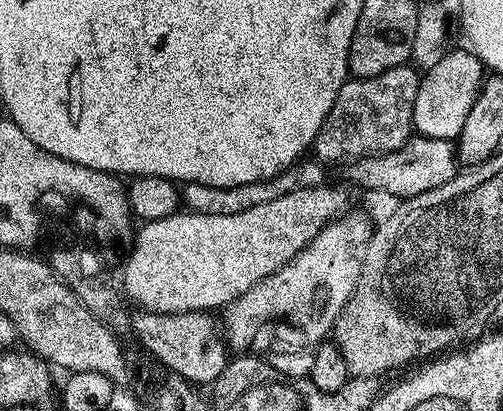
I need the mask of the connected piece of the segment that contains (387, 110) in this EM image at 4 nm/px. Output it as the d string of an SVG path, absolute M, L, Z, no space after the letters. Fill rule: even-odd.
M407 63L392 67L392 71L384 71L384 75L347 79L340 87L340 95L336 95L336 103L332 103L332 111L328 111L328 119L324 119L322 130L314 140L313 153L326 165L342 167L351 161L359 161L361 157L379 157L382 153L391 153L404 147L414 133L414 108L420 80L420 73L412 66Z

